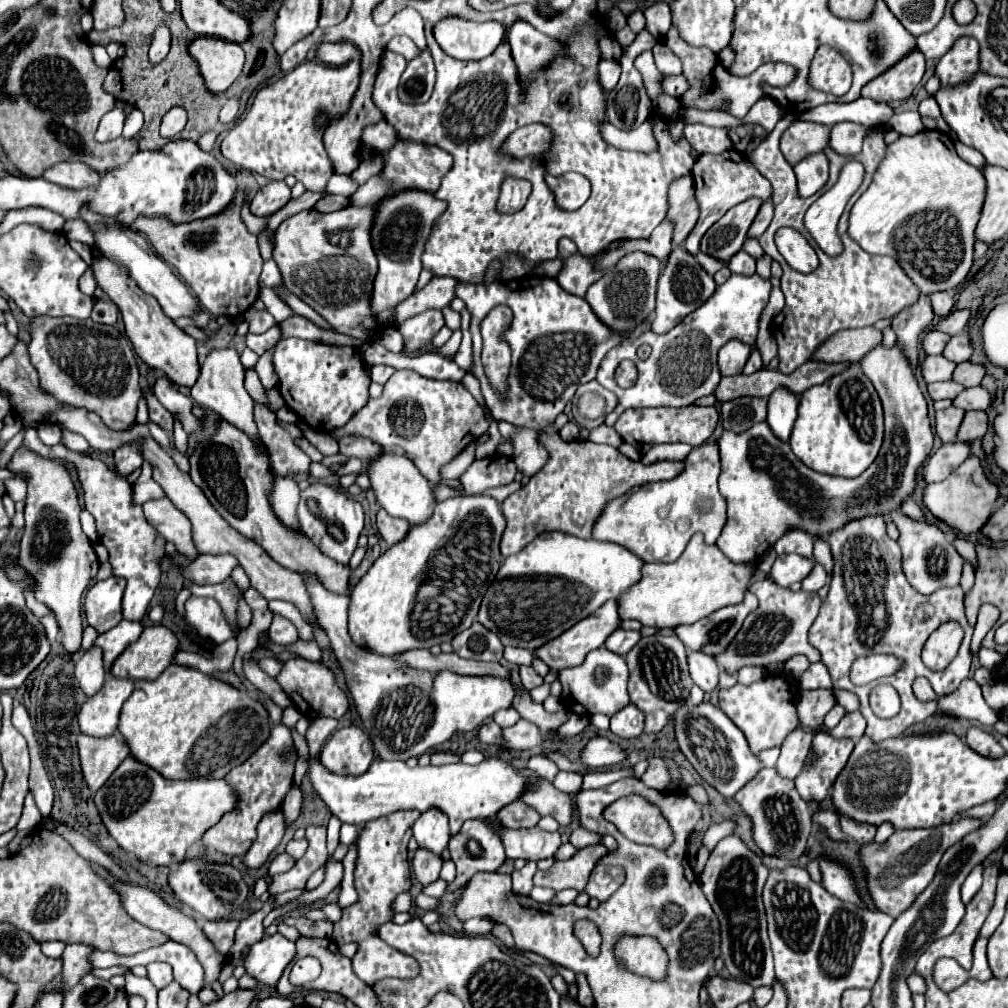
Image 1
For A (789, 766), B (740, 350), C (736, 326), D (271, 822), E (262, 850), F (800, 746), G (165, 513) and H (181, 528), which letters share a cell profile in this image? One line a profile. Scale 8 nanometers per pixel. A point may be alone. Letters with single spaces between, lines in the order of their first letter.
A F
B
C
D E
G H

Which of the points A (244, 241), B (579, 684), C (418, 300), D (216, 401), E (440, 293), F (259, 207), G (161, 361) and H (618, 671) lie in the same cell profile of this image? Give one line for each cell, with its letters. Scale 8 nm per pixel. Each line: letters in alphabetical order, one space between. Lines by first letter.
A
B H
C E
D
F
G

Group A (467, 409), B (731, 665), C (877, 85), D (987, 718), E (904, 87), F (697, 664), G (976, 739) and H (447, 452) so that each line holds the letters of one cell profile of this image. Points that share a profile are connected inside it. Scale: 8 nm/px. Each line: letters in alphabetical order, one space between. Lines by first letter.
A H
B
C E
D
F
G

